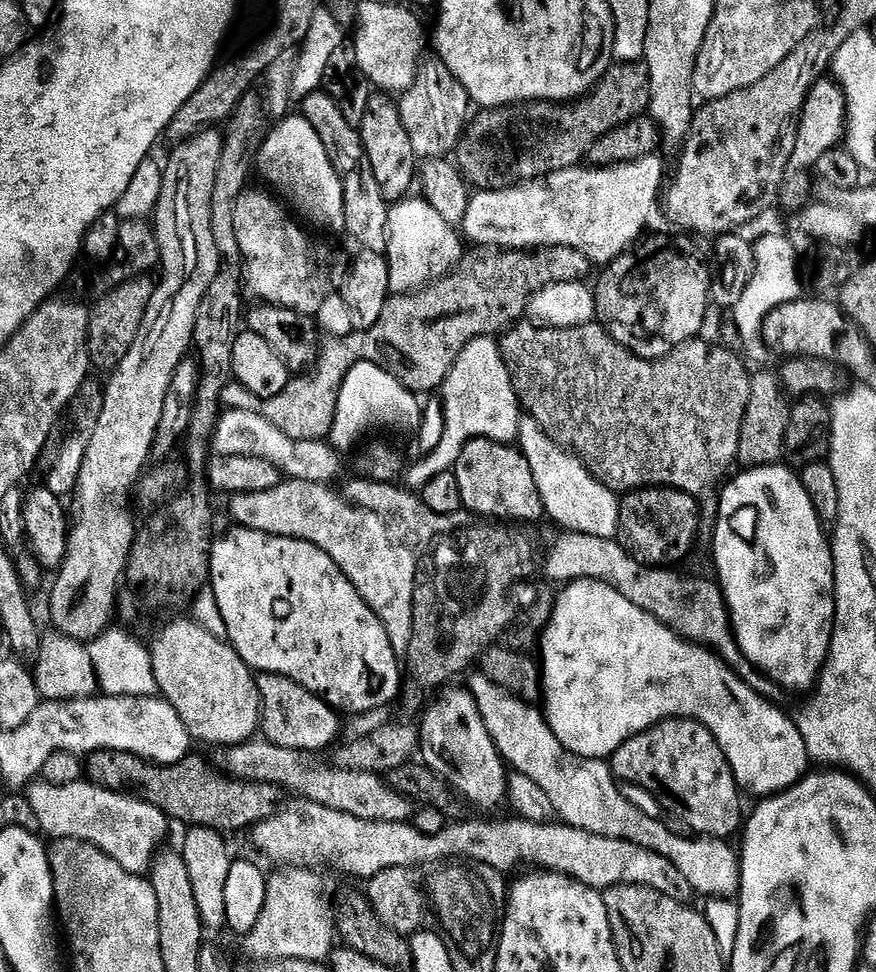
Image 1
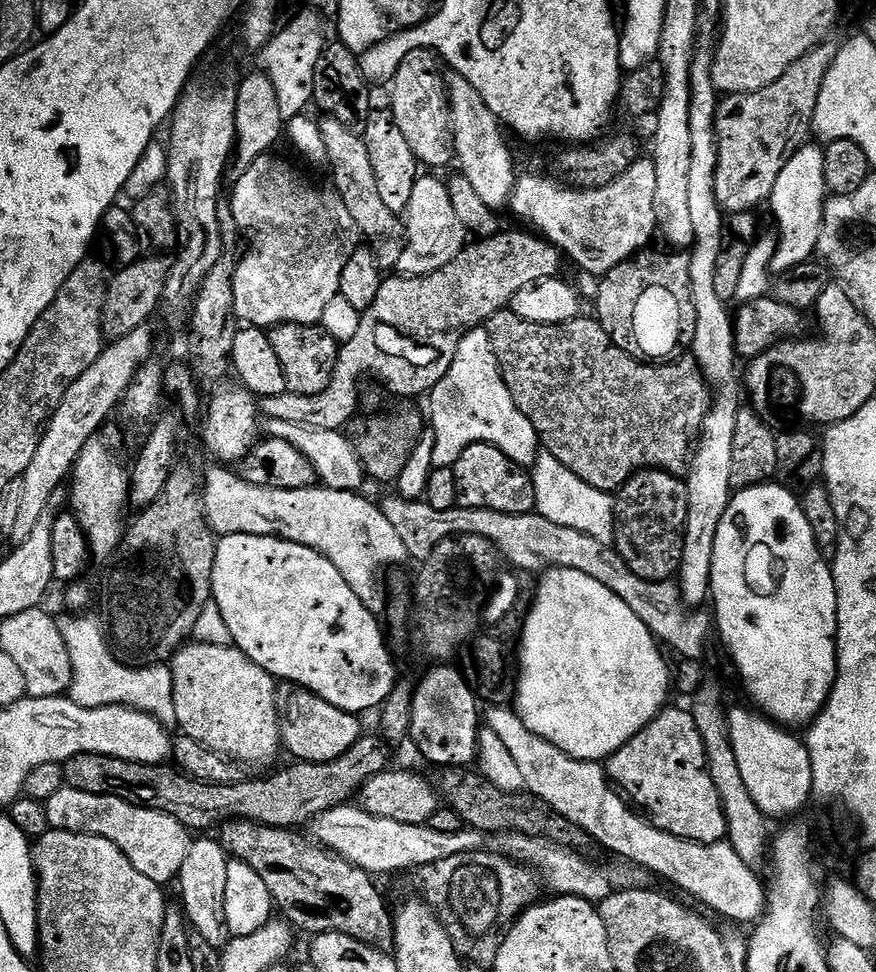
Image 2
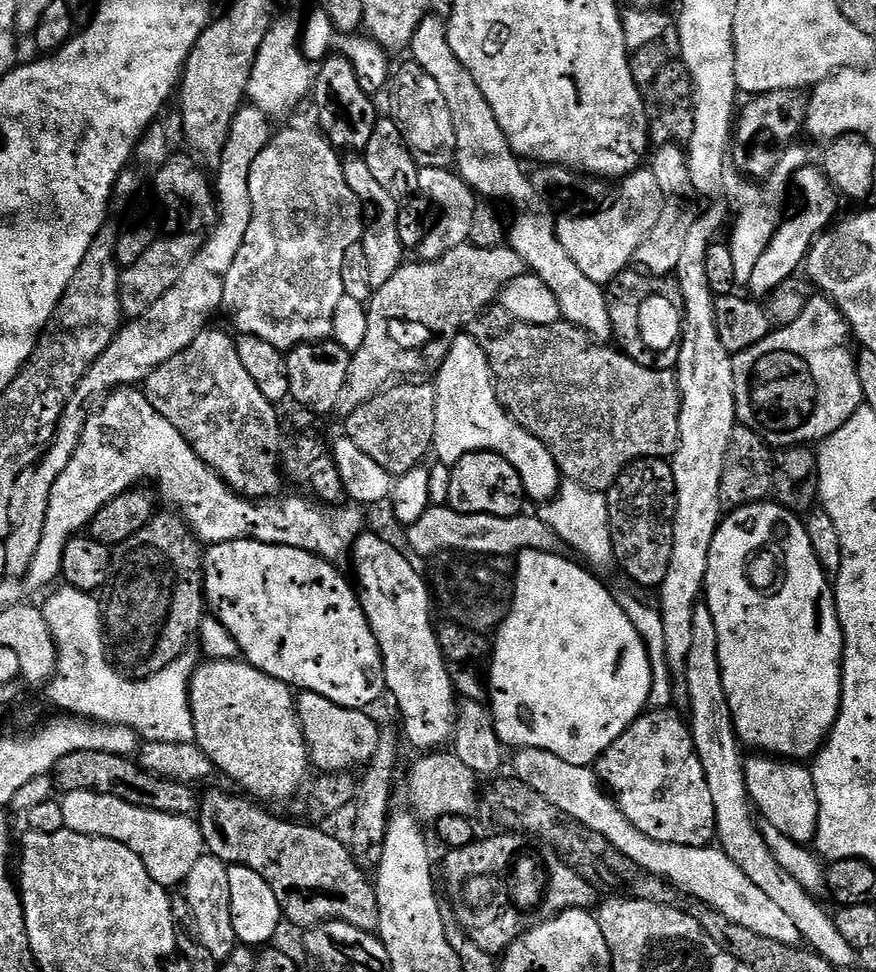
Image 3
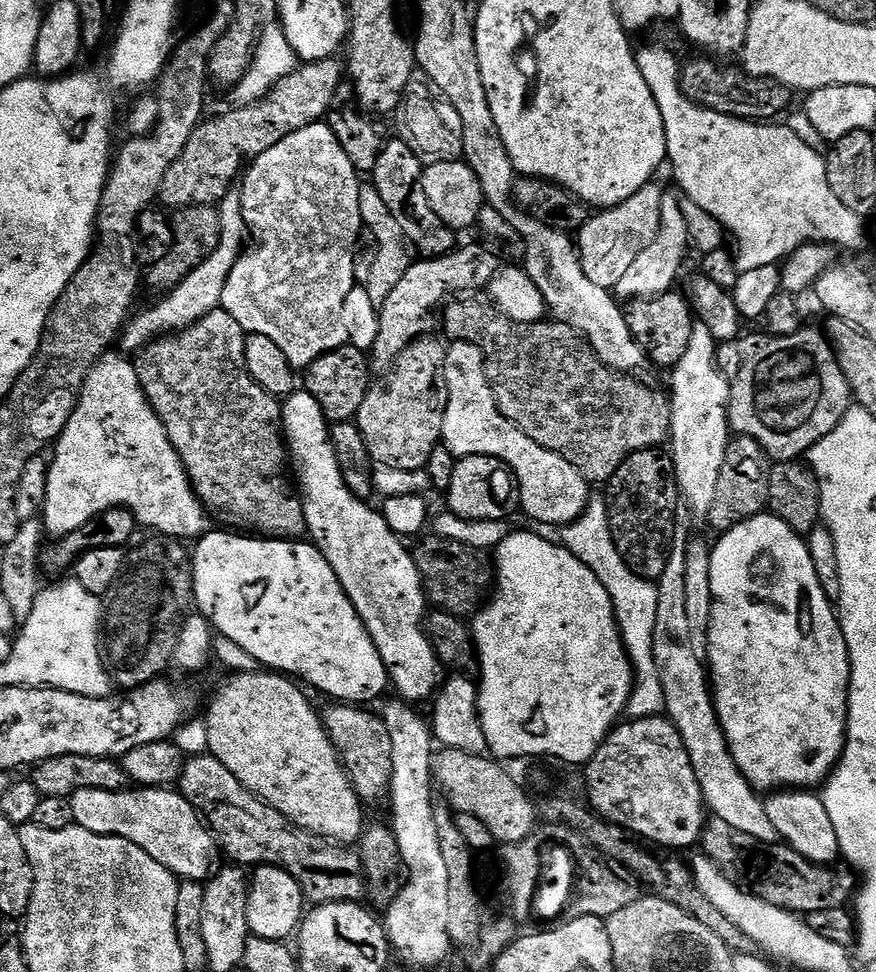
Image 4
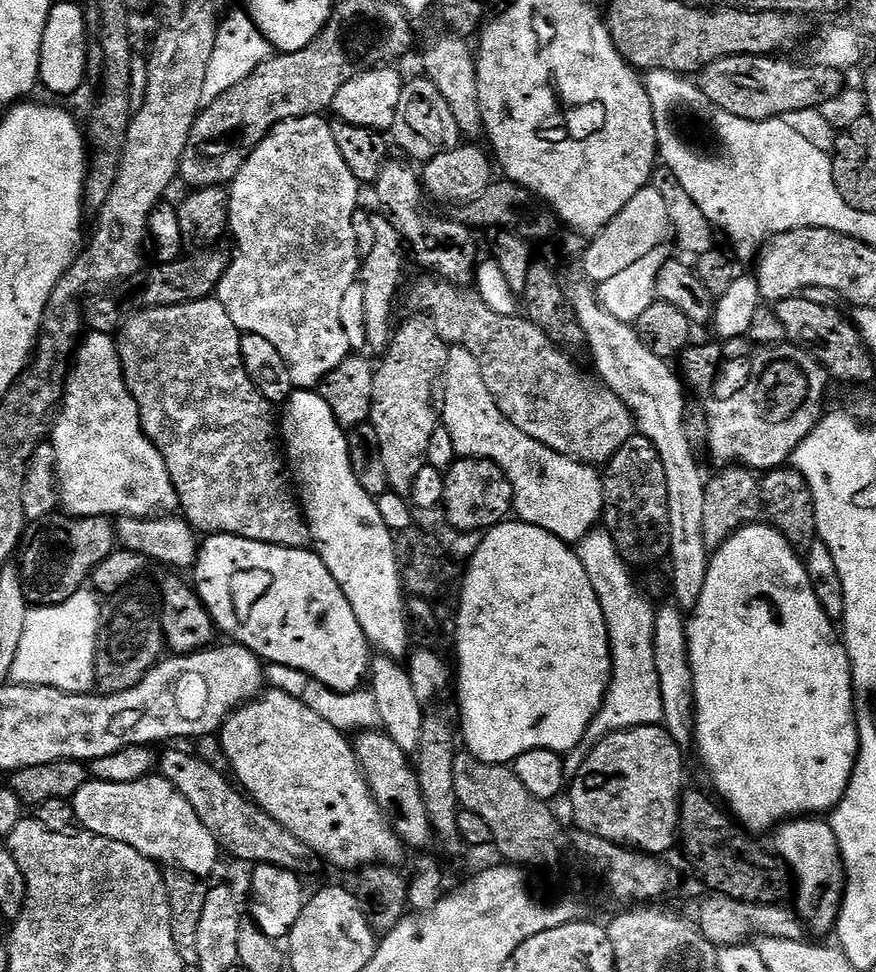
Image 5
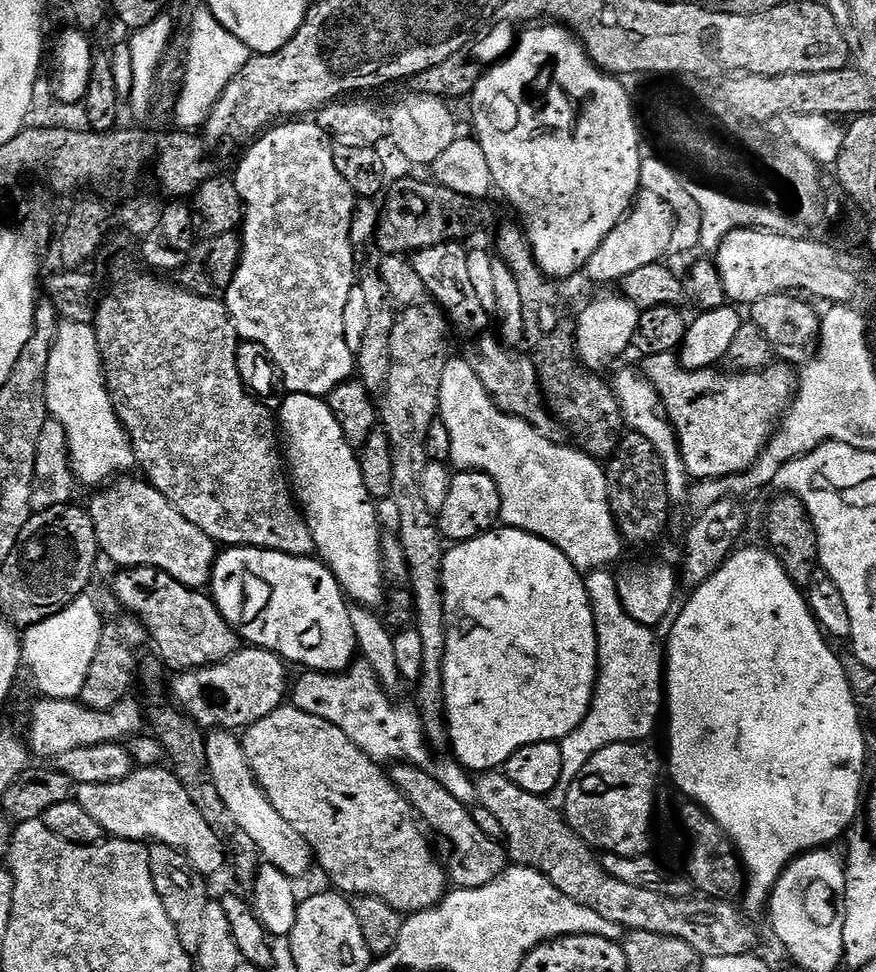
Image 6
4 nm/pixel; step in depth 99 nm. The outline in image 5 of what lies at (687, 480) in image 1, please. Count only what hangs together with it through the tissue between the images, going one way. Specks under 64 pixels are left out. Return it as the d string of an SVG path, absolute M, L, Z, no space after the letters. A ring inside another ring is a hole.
M424 278L412 288L408 300L412 304L420 304L425 317L430 321L432 329L442 338L445 344L470 350L478 362L478 370L482 374L482 382L486 382L486 390L494 398L498 410L522 434L542 442L550 450L562 454L566 458L576 460L580 464L593 466L607 465L612 456L634 434L632 412L599 379L587 380L576 369L576 364L567 356L565 349L555 344L551 338L534 322L517 314L496 314L475 290L463 290L455 284L439 278Z

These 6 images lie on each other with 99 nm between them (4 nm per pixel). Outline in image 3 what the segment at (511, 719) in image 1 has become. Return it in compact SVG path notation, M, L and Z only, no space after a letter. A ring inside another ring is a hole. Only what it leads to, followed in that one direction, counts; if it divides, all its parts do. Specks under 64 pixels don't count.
M522 748L513 756L516 757L513 760L511 757L510 768L512 764L513 770L516 771L513 772L515 779L526 782L526 786L530 786L530 790L538 790L538 794L542 794L542 798L546 798L546 802L554 802L554 806L558 806L558 810L566 810L566 814L570 814L570 818L578 818L578 822L582 822L582 826L590 826L590 830L598 830L598 834L602 834L602 838L606 838L606 842L618 846L618 850L622 854L626 854L626 858L638 862L638 866L674 882L684 892L689 892L694 898L706 902L714 910L726 914L726 918L730 918L730 922L738 922L742 926L746 926L746 930L754 930L754 934L762 934L774 942L793 946L801 943L798 926L794 926L794 922L790 922L790 917L771 898L766 898L766 894L762 894L762 890L758 890L758 886L754 886L754 882L750 882L750 878L746 878L746 874L742 874L742 870L738 870L738 866L734 866L734 862L730 862L730 858L719 847L691 848L689 844L654 842L654 838L646 838L646 834L642 834L638 830L638 826L634 826L630 822L630 818L626 818L626 814L622 814L622 810L602 787L601 781L591 767L570 766L570 762L562 762L562 758L537 748Z

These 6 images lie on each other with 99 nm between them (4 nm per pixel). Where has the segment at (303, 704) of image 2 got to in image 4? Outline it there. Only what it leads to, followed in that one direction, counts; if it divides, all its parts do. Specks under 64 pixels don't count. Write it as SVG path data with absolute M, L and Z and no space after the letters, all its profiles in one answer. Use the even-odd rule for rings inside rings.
M343 702L329 703L328 709L323 709L322 719L324 729L333 747L336 748L337 755L340 756L340 763L344 765L344 770L348 774L348 781L352 784L352 789L360 797L365 805L376 804L379 800L389 799L388 787L392 781L392 763L390 762L390 734L384 725L383 715L376 716L372 710L365 710L360 706L353 706Z

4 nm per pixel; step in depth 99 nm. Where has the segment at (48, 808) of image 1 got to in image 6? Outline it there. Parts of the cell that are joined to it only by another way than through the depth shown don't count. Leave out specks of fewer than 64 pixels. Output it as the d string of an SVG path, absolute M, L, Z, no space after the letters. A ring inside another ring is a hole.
M137 767L121 781L104 785L79 785L78 803L104 828L109 837L118 840L165 844L182 855L205 878L212 878L226 864L226 845L206 826L206 818L198 814L190 794L182 790L182 782L167 767Z

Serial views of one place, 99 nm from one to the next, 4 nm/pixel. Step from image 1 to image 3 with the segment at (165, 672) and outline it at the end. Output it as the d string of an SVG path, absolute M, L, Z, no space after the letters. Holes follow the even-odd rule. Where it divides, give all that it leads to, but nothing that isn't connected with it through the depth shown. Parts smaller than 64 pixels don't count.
M243 659L208 660L197 667L188 685L188 705L194 718L195 744L209 756L213 769L221 768L234 783L245 788L241 789L249 797L260 802L275 796L292 798L305 787L310 773L308 743L296 713L296 696L289 685Z

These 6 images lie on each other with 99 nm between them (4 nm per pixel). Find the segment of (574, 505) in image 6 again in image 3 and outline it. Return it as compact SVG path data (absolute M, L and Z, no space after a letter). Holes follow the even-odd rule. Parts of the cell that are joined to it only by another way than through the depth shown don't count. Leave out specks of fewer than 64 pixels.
M461 334L450 346L442 366L434 376L436 390L436 409L434 410L434 438L432 439L432 452L439 463L449 466L457 464L468 452L496 452L518 474L524 483L524 495L529 501L547 502L560 490L562 477L560 468L556 465L556 459L550 454L550 450L534 434L530 434L517 420L509 416L508 411L500 404L500 398L496 394L496 381L492 378L492 367L488 365L486 354L482 346L470 334Z

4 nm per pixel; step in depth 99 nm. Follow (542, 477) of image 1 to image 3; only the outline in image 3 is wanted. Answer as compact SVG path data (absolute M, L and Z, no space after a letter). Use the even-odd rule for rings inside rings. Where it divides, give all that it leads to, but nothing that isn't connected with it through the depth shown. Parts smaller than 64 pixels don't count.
M564 482L561 483L559 492L551 500L541 503L539 508L540 520L546 522L546 526L554 530L561 545L569 544L577 552L575 555L581 561L587 562L593 569L613 567L610 514L608 513L608 497L605 493L592 492L581 484Z

